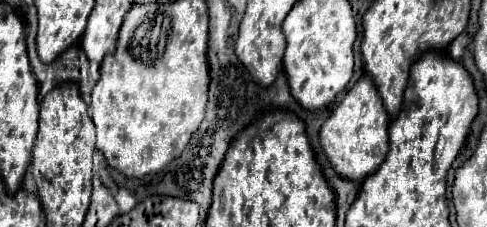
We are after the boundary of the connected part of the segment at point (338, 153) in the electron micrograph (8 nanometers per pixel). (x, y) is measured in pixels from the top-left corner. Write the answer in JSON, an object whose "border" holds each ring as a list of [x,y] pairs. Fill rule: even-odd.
{"border":[[[364,75],[362,81],[358,81],[346,93],[346,97],[340,101],[340,105],[332,111],[332,115],[326,119],[326,123],[320,129],[320,145],[330,165],[342,179],[362,183],[386,159],[388,121],[390,121],[388,113],[382,105],[382,99],[376,87],[372,85],[370,75]]]}

